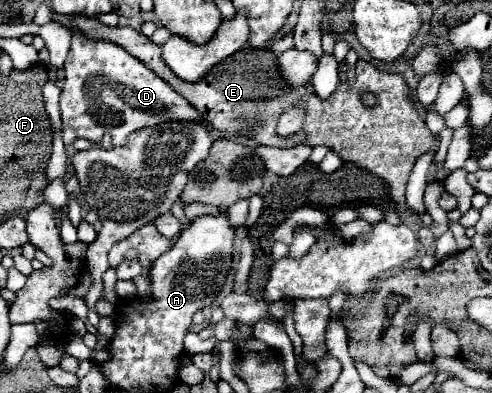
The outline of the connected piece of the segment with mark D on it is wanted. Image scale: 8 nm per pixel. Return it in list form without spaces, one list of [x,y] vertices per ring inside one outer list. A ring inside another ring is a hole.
[[[72,33],[72,47],[68,51],[64,63],[66,79],[60,95],[60,111],[62,111],[62,127],[64,127],[64,145],[70,147],[76,139],[84,137],[90,141],[100,141],[104,133],[112,133],[114,145],[124,145],[128,135],[150,125],[158,125],[164,121],[202,121],[202,115],[182,97],[178,95],[164,79],[154,75],[140,59],[124,51],[124,47],[108,41],[88,39],[84,33]]]

